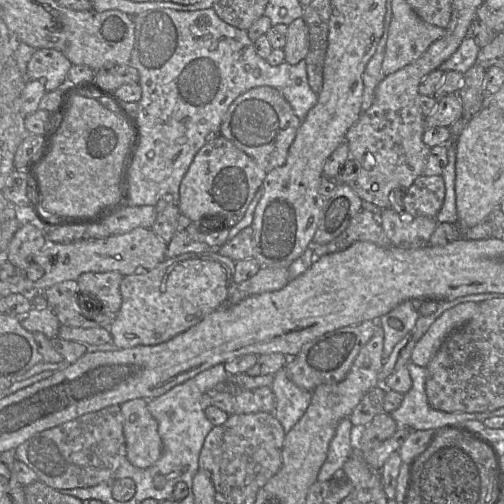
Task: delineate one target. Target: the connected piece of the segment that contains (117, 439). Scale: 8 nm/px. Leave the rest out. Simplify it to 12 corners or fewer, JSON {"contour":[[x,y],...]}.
{"contour":[[120,405],[43,430],[15,457],[53,489],[95,486],[126,457]]}

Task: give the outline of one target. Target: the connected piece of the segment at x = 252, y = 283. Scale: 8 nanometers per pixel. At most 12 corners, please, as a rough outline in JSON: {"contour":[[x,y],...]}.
{"contour":[[261,267],[232,286],[227,304],[280,290],[288,268]]}

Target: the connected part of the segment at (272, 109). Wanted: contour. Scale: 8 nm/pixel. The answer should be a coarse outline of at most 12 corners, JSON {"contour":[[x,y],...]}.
{"contour":[[277,89],[231,103],[220,134],[268,173],[301,122]]}

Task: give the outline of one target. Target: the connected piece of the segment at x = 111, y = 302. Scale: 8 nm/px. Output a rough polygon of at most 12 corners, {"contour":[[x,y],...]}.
{"contour":[[117,271],[82,273],[76,280],[79,304],[92,315],[122,303]]}

